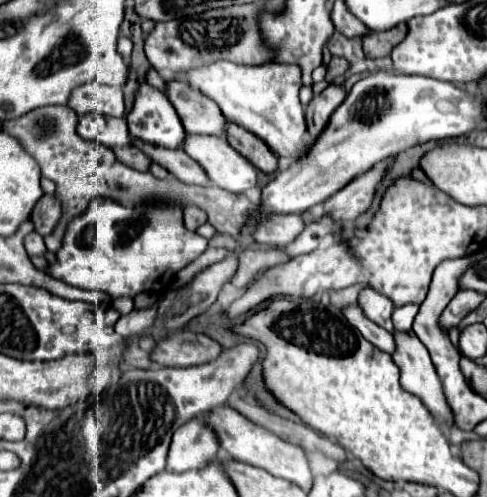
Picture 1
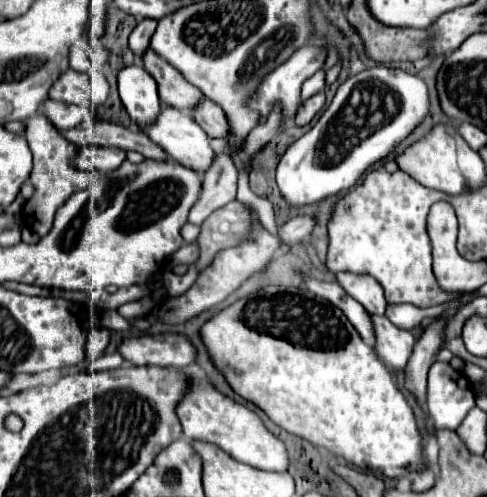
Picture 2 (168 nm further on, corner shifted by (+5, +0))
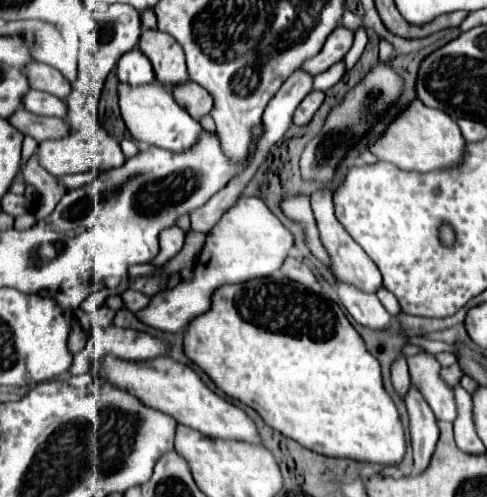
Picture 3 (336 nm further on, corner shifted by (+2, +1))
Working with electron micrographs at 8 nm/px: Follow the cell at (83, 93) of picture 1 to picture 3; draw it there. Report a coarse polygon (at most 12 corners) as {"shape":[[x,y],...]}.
{"shape":[[32,61],[22,71],[30,89],[64,99],[70,83],[54,67]]}

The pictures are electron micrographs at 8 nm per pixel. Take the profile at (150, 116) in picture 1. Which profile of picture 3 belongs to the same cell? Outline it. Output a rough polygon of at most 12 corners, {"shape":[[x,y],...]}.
{"shape":[[134,47],[118,59],[116,75],[142,85],[154,79],[152,63]]}

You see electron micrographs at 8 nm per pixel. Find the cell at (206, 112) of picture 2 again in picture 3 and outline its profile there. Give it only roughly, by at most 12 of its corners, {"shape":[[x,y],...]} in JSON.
{"shape":[[192,81],[172,87],[176,103],[196,121],[210,113],[212,95]]}

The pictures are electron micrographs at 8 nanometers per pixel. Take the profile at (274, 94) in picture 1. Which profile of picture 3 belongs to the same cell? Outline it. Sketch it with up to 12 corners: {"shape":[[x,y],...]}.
{"shape":[[336,27],[322,51],[300,69],[310,75],[326,71],[350,51],[354,33]]}

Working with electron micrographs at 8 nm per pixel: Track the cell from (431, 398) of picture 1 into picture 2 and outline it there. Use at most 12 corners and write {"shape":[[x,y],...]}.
{"shape":[[371,316],[375,352],[395,372],[405,372],[415,336],[385,316]]}

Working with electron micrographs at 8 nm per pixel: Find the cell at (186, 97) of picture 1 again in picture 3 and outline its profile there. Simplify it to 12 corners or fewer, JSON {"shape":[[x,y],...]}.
{"shape":[[144,29],[138,47],[166,89],[188,81],[172,35]]}

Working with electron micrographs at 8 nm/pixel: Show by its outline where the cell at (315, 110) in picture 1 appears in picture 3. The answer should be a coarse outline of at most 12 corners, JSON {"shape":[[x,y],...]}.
{"shape":[[310,91],[296,107],[294,123],[306,125],[324,101],[324,92]]}

